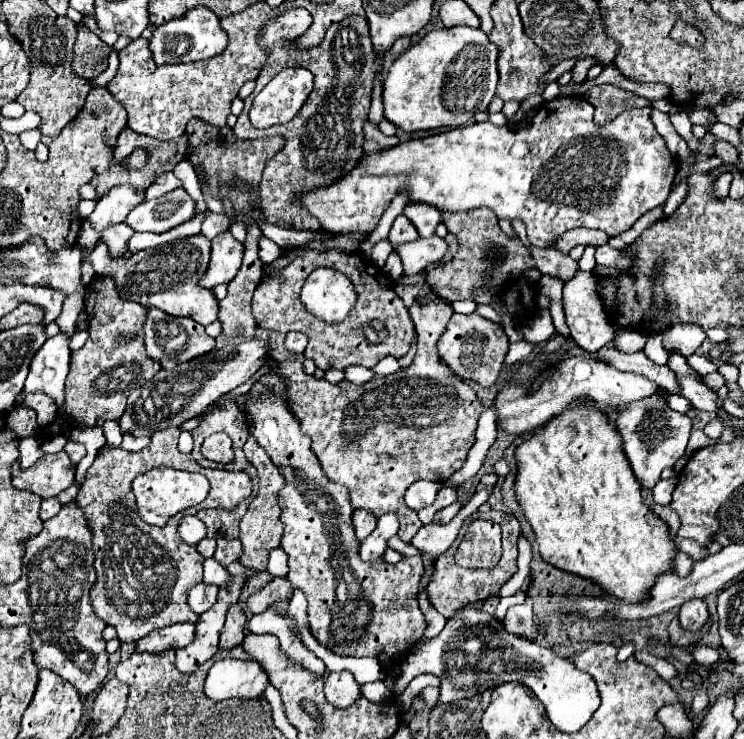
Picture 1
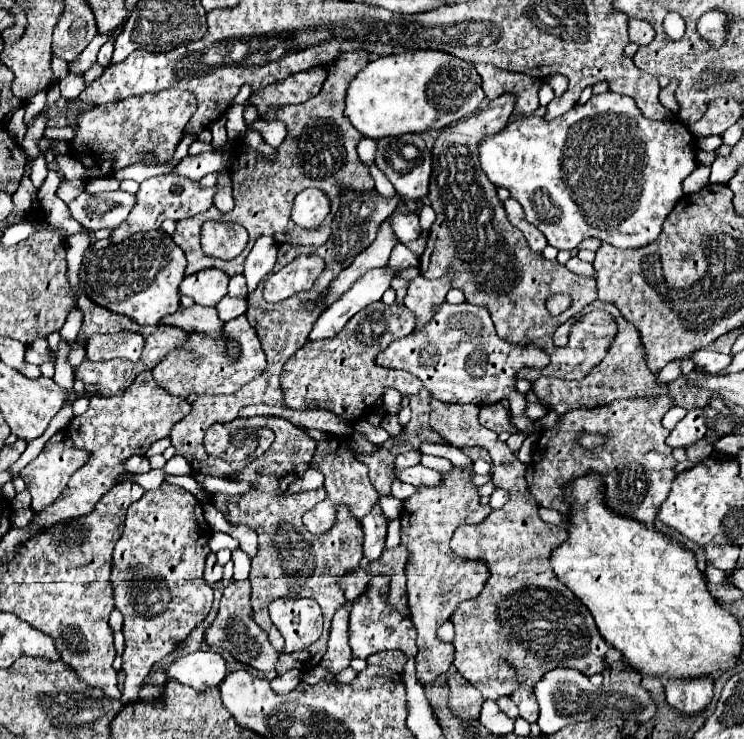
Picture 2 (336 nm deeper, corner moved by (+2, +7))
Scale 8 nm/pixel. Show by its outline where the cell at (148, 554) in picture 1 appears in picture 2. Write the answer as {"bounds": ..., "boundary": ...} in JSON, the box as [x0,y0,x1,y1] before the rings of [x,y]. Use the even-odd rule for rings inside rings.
{"bounds":[111,483,213,705],"boundary":[[[163,483],[159,489],[145,491],[139,499],[139,511],[129,513],[125,519],[123,535],[115,545],[113,551],[113,567],[111,567],[111,583],[113,583],[113,599],[115,609],[123,613],[123,635],[125,635],[125,653],[123,653],[123,705],[133,703],[139,699],[141,681],[149,675],[151,667],[169,655],[177,643],[181,643],[209,613],[213,603],[213,589],[205,585],[201,577],[201,565],[197,559],[203,559],[211,553],[209,539],[213,531],[203,519],[203,507],[193,497],[193,493],[185,491],[183,487]],[[131,539],[137,539],[135,557],[131,561]]]}

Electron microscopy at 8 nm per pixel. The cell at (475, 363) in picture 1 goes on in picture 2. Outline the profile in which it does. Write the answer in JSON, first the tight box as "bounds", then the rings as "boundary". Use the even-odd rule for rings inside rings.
{"bounds":[377,303,549,433],"boundary":[[[443,303],[435,313],[431,323],[403,339],[393,341],[383,353],[377,355],[377,363],[383,367],[405,369],[423,381],[423,387],[439,401],[445,403],[473,403],[491,405],[503,399],[511,405],[513,423],[519,431],[533,433],[531,419],[525,417],[525,395],[521,395],[513,385],[517,381],[517,371],[523,367],[545,367],[549,361],[547,353],[537,347],[509,345],[495,333],[495,325],[487,307],[477,307],[469,303],[451,305]]]}

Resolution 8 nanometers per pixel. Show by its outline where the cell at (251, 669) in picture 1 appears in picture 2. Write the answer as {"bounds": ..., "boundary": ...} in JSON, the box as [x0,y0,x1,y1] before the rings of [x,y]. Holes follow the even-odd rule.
{"bounds":[167,651,227,691],"boundary":[[[195,651],[171,663],[167,673],[171,679],[177,679],[187,687],[205,691],[221,685],[227,675],[227,661],[217,651]]]}

